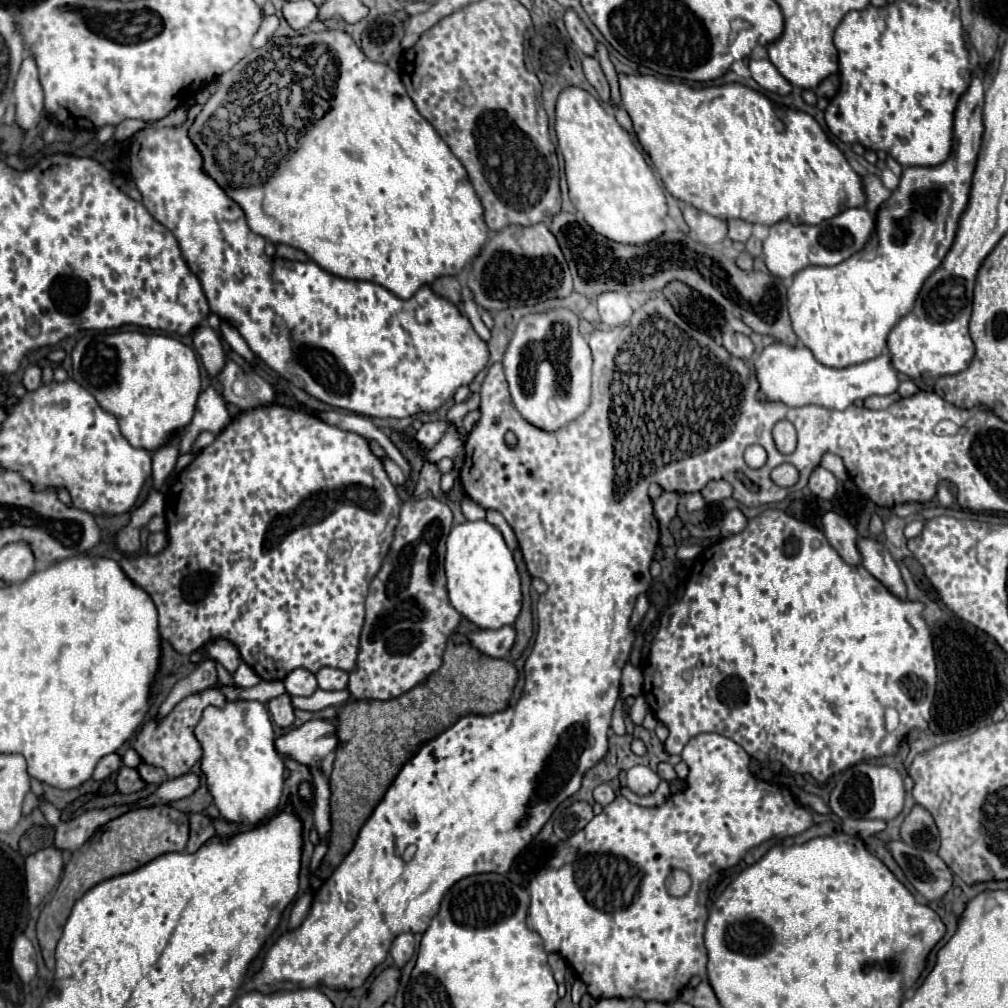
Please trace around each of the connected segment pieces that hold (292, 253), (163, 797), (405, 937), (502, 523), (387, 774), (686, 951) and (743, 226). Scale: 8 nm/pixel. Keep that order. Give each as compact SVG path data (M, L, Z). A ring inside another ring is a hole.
M278 244L278 246L276 246L276 254L278 254L280 258L286 258L286 260L306 260L306 258L308 258L302 250L296 250L296 248L286 246L286 244Z
M184 774L174 780L166 780L148 800L142 800L140 806L152 806L152 804L166 804L172 800L180 800L190 796L198 788L200 780L194 774Z
M400 934L394 938L394 944L390 948L390 954L394 958L394 964L402 968L414 954L414 936L412 934Z
M488 510L488 512L486 512L486 520L488 520L490 524L494 524L494 526L502 532L502 536L504 536L506 544L510 546L510 550L516 550L516 548L518 548L518 544L516 544L516 536L514 536L512 528L508 526L508 522L504 520L504 516L502 516L498 510Z
M454 634L448 640L442 668L430 674L428 680L434 680L434 688L428 688L428 696L420 692L408 692L402 694L402 700L352 700L340 708L340 742L336 748L336 762L330 774L332 832L328 838L328 852L320 868L322 878L328 876L328 868L334 870L350 852L358 838L358 826L364 826L364 822L370 818L370 814L398 776L400 768L414 756L414 752L422 744L430 742L446 728L456 724L462 716L494 714L508 708L508 700L518 680L518 670L508 660L490 658L472 648L468 636Z
M698 734L696 738L692 738L684 750L682 750L682 760L688 764L690 772L688 772L688 778L686 778L686 784L688 788L680 794L672 794L670 798L666 798L666 802L658 808L644 808L644 806L638 806L638 804L632 804L628 802L624 796L616 796L616 800L608 806L602 808L600 814L596 814L590 824L586 824L580 832L576 832L572 838L568 838L566 842L562 842L558 846L558 852L556 856L534 876L534 880L530 882L528 890L530 890L530 910L528 910L528 926L532 930L536 930L542 940L544 940L544 948L546 952L560 952L570 964L572 968L578 972L580 980L586 984L588 988L588 994L596 1000L600 998L642 998L644 1002L650 1002L650 1000L658 1000L658 1002L674 1002L680 994L680 990L692 980L692 976L702 976L706 974L706 962L708 962L708 956L706 956L706 948L704 948L704 924L708 920L708 910L706 910L706 902L708 902L708 892L710 892L710 886L714 886L720 878L720 872L726 870L726 868L732 868L736 866L744 854L754 848L756 844L762 844L774 836L794 836L794 834L800 834L804 830L808 830L812 826L812 812L810 812L810 822L808 822L808 808L800 806L792 792L788 788L782 788L782 786L774 786L774 784L768 784L768 782L762 782L762 780L756 780L750 770L748 770L748 754L742 746L734 744L730 738L726 736L720 736L720 734ZM672 870L684 870L690 874L692 878L692 888L686 896L680 896L680 898L674 898L666 892L666 878Z
M728 220L728 238L746 242L752 234L752 224L744 220Z

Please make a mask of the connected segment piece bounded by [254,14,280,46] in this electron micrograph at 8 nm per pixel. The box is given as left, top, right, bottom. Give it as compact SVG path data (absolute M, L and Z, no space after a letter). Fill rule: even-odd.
M276 14L264 18L264 22L262 22L262 26L260 26L260 30L258 30L256 38L254 38L254 46L262 46L262 44L266 44L266 36L272 36L274 30L278 28L278 24L280 24L280 18L278 18Z

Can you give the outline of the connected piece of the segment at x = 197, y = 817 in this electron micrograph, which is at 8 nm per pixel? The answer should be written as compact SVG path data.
M202 812L198 814L190 814L190 838L188 838L188 852L196 852L208 838L212 838L216 834L210 818Z

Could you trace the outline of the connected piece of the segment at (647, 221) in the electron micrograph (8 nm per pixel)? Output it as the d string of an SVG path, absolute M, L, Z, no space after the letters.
M566 88L556 102L556 136L558 149L566 162L566 178L570 200L594 232L620 244L646 244L664 232L664 216L668 212L660 180L654 176L644 156L632 144L628 132L608 114L600 102L582 88Z

